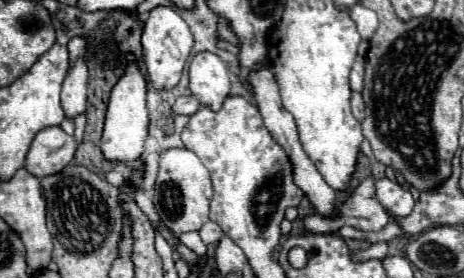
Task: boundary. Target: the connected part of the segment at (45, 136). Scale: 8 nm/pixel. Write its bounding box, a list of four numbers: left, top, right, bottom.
[25,126,75,178]

